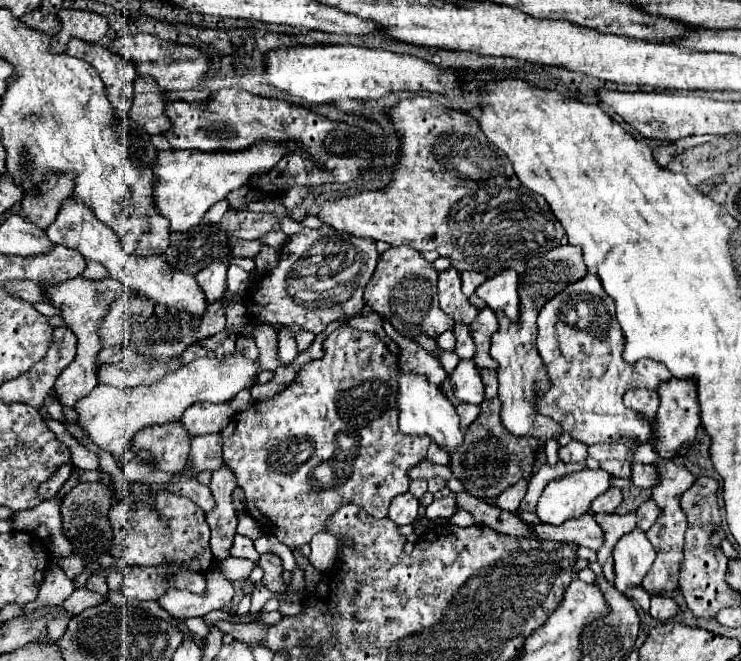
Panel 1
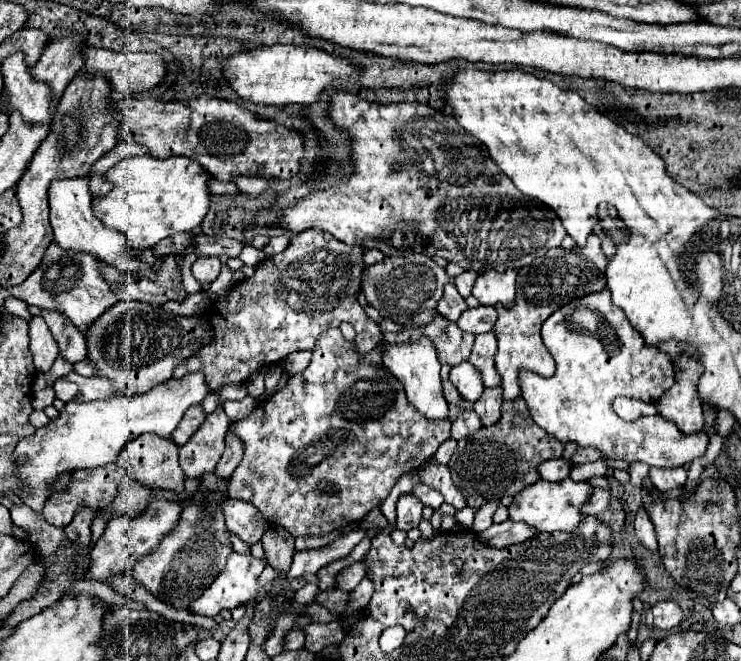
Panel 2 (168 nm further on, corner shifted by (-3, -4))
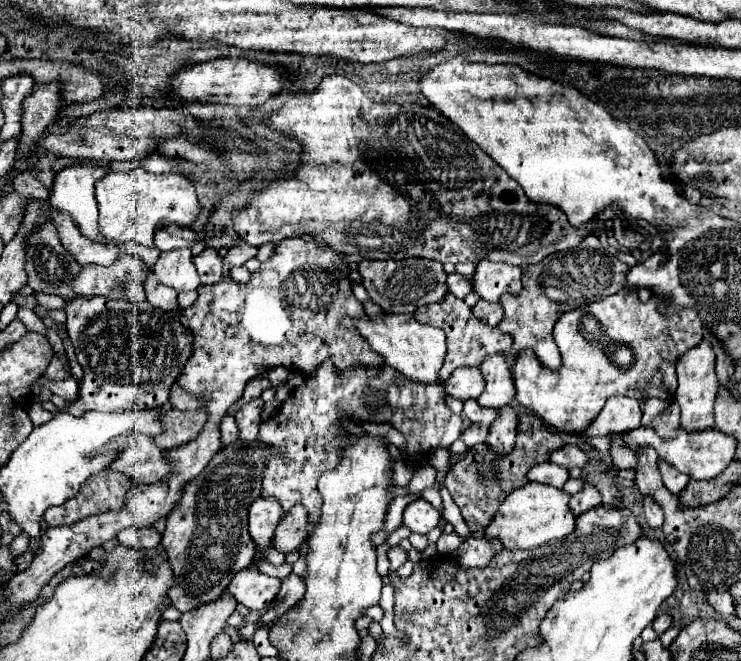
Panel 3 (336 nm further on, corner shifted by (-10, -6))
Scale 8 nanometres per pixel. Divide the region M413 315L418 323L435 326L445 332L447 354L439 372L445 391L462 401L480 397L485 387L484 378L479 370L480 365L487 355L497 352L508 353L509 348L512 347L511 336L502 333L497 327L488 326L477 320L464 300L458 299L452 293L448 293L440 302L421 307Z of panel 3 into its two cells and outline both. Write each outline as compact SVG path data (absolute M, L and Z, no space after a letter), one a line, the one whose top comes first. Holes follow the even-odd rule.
M448 293L444 300L435 304L423 306L413 314L416 321L420 324L435 326L445 332L447 342L447 354L444 365L440 368L439 377L441 383L446 383L448 377L456 368L460 367L480 367L487 355L508 353L512 347L512 338L508 333L502 333L497 327L491 327L474 317L472 309L464 303L464 300L458 299L454 294Z
M460 367L456 368L442 385L445 386L445 391L454 398L466 401L480 397L485 381L479 367Z

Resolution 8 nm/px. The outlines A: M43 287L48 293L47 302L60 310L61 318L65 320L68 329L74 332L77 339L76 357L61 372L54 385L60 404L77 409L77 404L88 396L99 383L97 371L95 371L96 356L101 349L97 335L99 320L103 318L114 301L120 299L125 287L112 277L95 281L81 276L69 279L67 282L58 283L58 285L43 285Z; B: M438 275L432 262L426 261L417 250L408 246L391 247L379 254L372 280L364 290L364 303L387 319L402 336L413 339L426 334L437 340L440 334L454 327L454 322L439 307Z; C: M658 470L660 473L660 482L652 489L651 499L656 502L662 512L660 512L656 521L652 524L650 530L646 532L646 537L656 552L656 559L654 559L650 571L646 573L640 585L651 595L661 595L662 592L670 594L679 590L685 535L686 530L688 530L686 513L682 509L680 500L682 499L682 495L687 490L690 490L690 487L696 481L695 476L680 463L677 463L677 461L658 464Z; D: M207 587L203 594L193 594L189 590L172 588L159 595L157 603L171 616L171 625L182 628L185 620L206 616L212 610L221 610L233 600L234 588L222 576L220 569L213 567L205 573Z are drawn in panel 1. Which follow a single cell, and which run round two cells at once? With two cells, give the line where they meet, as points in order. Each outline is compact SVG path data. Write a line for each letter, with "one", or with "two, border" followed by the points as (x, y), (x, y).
A: one
B: one
C: one
D: one

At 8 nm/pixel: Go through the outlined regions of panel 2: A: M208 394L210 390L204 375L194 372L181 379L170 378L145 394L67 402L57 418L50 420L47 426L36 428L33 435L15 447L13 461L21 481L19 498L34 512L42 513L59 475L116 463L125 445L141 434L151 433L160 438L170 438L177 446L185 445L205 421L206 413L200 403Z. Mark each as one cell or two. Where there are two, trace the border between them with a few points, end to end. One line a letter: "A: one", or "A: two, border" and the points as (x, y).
A: two, border (199, 404), (193, 404), (182, 415), (168, 437)

